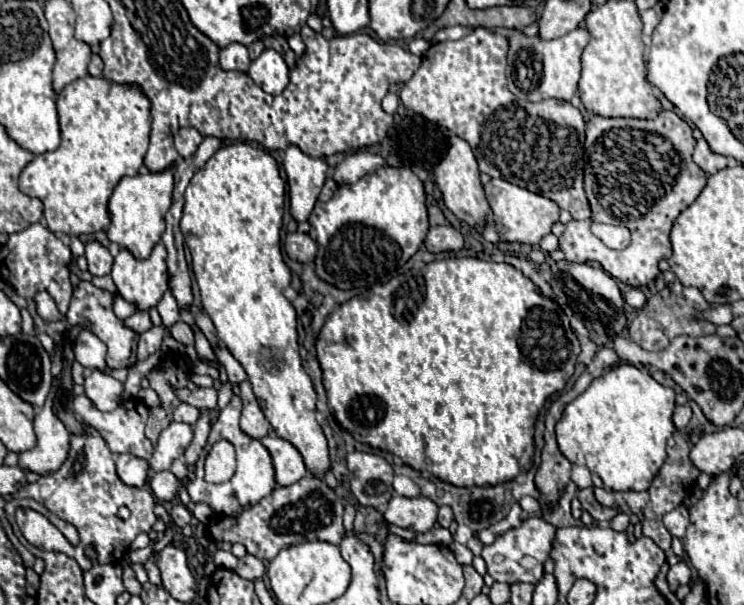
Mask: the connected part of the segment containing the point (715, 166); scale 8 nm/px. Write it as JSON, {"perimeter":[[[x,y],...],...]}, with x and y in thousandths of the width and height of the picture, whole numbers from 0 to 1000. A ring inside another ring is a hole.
{"perimeter":[[[940,230],[937,240],[934,240],[934,250],[931,250],[931,266],[950,286],[950,289],[958,289],[964,286],[966,279],[972,279],[977,273],[977,260],[972,256],[964,256],[953,246],[950,233],[948,230]]]}

